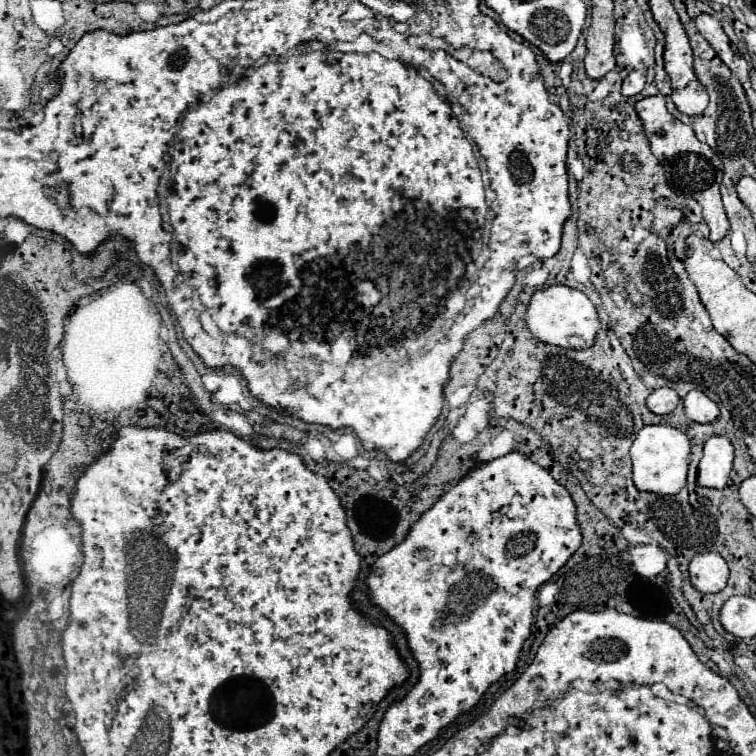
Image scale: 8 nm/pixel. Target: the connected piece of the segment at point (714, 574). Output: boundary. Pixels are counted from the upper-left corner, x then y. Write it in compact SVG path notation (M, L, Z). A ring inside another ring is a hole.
M716 552L696 554L690 560L688 572L690 572L692 586L702 594L720 592L726 586L728 574L730 574L726 560Z

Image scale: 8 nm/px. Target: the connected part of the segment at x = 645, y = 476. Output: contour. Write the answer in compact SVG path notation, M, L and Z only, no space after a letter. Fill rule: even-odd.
M656 424L644 426L630 448L634 466L634 484L642 492L654 492L658 496L674 496L686 486L686 472L690 460L690 440L672 426Z

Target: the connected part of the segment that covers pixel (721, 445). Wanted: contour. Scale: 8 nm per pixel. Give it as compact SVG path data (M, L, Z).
M712 436L704 444L704 454L698 464L698 484L704 488L724 488L734 460L734 448L728 438Z

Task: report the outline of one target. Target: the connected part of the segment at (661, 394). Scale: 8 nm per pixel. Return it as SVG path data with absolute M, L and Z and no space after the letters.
M658 388L658 390L654 390L650 396L648 396L648 400L646 400L646 406L648 406L648 410L652 410L654 414L660 414L660 416L664 416L664 414L670 414L676 406L678 406L678 394L672 390L672 388Z

